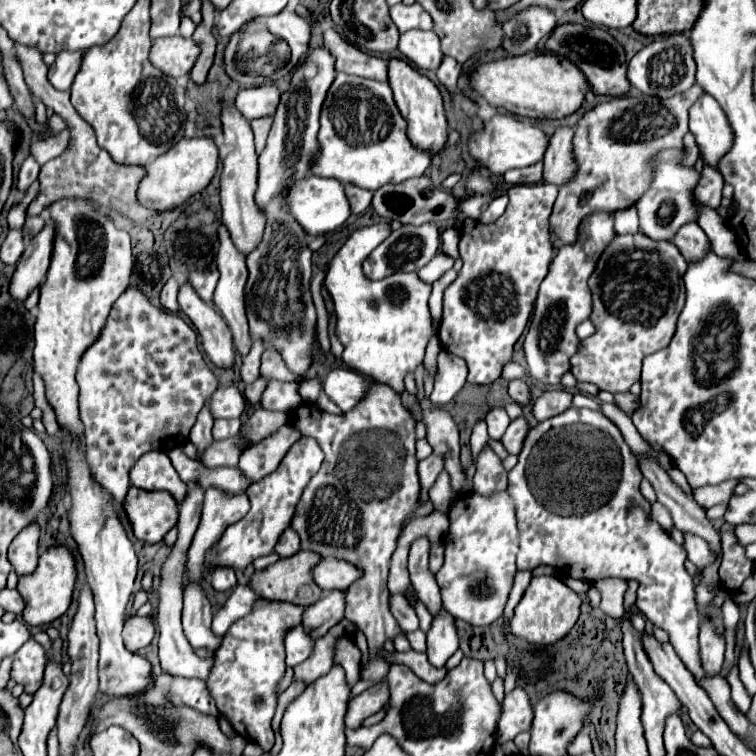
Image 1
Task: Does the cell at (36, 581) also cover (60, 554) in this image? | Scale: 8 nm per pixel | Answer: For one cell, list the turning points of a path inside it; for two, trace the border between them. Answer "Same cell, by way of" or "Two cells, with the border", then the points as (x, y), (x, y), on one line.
Same cell, by way of (54, 580)

